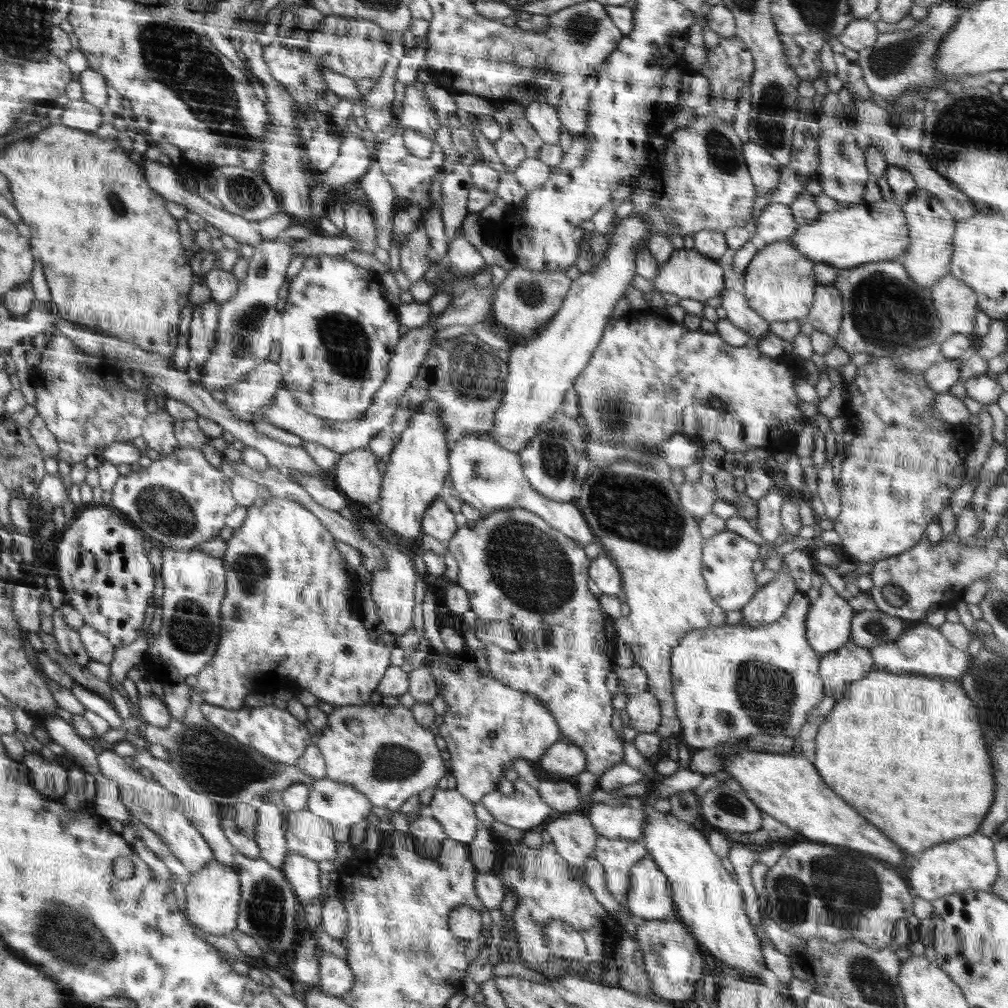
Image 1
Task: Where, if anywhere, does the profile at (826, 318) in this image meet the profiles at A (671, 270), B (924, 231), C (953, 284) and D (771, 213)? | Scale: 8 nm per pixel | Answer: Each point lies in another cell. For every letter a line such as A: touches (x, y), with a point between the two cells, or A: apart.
A: apart
B: apart
C: apart
D: apart

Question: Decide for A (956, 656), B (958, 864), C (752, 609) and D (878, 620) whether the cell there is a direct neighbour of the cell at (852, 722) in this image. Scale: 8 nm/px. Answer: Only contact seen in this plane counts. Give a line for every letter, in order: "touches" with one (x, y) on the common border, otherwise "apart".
A: touches (917, 674)
B: touches (944, 842)
C: apart
D: apart

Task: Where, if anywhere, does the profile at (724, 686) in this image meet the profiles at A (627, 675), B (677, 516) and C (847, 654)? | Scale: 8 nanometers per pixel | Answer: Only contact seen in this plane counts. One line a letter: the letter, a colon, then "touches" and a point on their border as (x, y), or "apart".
A: apart
B: touches (670, 669)
C: touches (819, 676)

